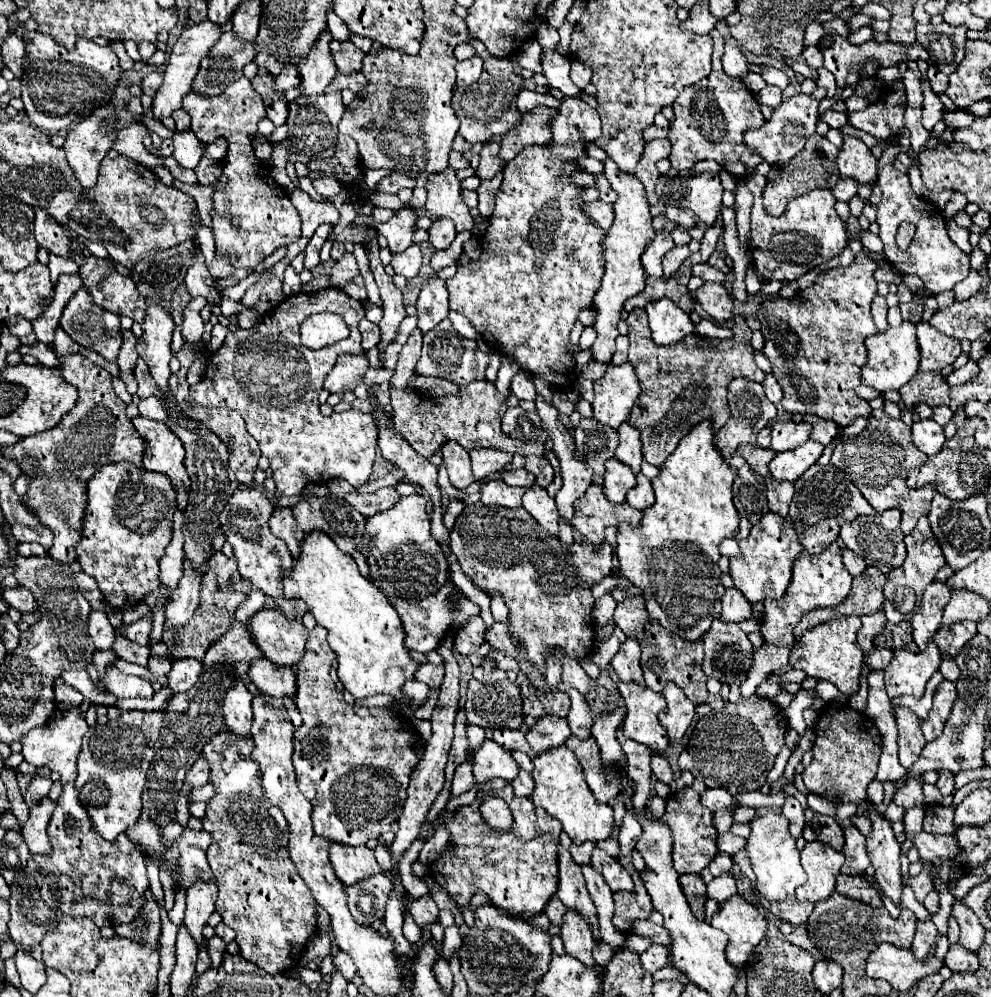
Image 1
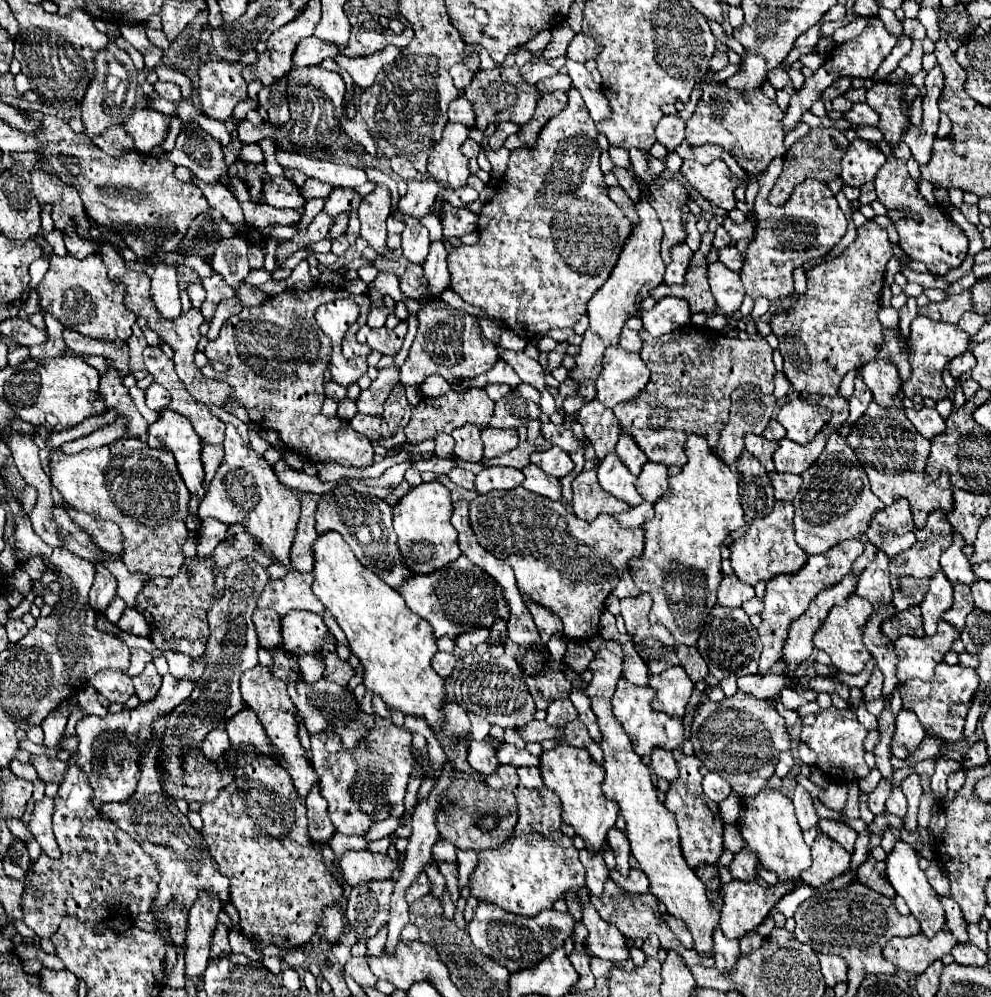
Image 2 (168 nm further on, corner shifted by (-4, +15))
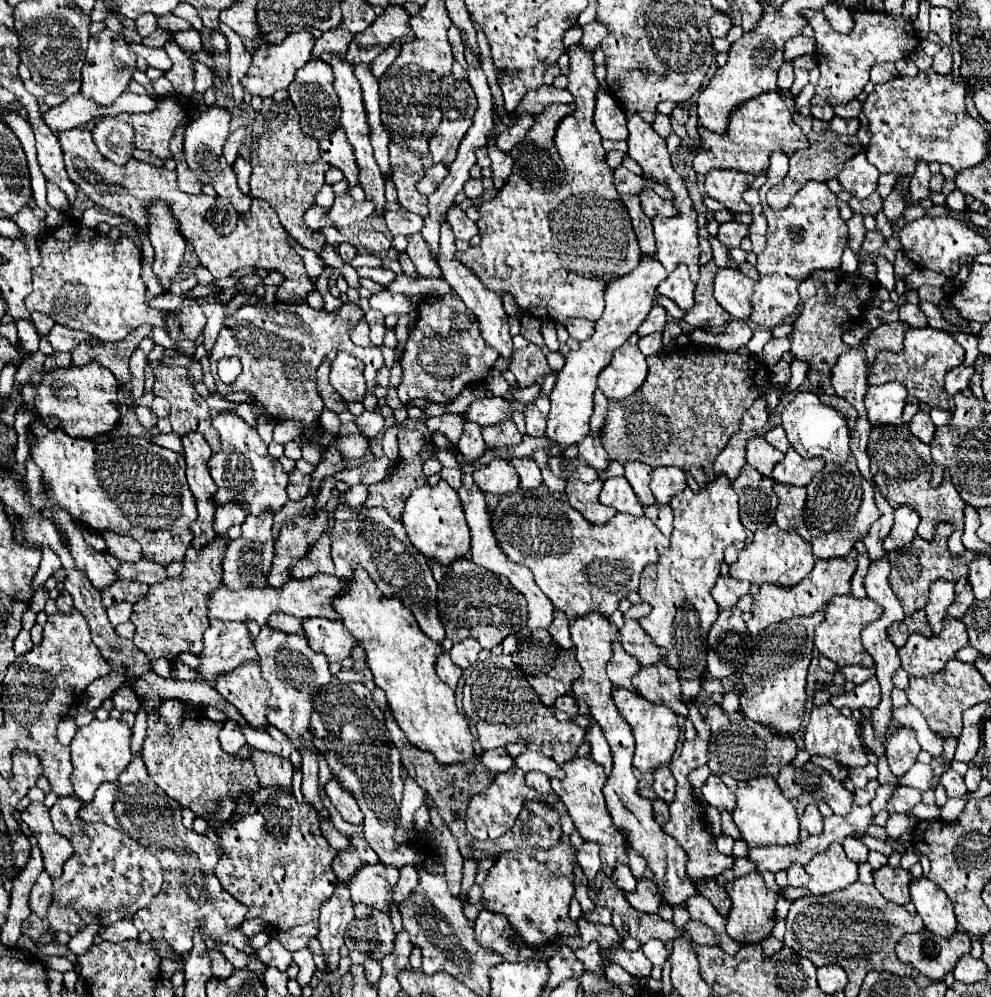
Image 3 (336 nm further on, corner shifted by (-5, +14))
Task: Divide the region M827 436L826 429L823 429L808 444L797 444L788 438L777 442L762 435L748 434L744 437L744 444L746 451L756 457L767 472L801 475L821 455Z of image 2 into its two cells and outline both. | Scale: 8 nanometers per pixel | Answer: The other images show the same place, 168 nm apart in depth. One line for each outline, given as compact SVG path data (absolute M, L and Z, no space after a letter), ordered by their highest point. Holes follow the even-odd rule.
M823 429L808 444L797 444L788 438L780 440L773 455L775 471L801 475L821 455L827 443L827 436L826 429Z
M748 434L744 437L744 444L746 451L756 457L757 461L764 465L767 472L775 471L773 455L778 449L779 442L766 439L762 435Z

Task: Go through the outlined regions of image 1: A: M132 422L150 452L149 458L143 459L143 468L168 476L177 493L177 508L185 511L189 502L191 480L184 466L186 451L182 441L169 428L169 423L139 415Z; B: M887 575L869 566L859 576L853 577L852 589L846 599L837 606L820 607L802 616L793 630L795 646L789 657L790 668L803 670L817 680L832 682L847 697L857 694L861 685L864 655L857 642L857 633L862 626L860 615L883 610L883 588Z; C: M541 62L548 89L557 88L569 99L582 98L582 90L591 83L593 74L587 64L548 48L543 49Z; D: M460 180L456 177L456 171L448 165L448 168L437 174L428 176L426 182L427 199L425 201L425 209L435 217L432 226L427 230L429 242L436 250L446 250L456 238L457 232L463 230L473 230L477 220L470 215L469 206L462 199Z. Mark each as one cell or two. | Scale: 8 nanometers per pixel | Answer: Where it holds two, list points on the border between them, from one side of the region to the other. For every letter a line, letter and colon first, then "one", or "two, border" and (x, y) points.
A: one
B: two, border (859, 617), (853, 614), (843, 618), (830, 618), (811, 627), (796, 645)
C: two, border (571, 59), (568, 75), (582, 89)
D: two, border (435, 218), (447, 217), (457, 231)

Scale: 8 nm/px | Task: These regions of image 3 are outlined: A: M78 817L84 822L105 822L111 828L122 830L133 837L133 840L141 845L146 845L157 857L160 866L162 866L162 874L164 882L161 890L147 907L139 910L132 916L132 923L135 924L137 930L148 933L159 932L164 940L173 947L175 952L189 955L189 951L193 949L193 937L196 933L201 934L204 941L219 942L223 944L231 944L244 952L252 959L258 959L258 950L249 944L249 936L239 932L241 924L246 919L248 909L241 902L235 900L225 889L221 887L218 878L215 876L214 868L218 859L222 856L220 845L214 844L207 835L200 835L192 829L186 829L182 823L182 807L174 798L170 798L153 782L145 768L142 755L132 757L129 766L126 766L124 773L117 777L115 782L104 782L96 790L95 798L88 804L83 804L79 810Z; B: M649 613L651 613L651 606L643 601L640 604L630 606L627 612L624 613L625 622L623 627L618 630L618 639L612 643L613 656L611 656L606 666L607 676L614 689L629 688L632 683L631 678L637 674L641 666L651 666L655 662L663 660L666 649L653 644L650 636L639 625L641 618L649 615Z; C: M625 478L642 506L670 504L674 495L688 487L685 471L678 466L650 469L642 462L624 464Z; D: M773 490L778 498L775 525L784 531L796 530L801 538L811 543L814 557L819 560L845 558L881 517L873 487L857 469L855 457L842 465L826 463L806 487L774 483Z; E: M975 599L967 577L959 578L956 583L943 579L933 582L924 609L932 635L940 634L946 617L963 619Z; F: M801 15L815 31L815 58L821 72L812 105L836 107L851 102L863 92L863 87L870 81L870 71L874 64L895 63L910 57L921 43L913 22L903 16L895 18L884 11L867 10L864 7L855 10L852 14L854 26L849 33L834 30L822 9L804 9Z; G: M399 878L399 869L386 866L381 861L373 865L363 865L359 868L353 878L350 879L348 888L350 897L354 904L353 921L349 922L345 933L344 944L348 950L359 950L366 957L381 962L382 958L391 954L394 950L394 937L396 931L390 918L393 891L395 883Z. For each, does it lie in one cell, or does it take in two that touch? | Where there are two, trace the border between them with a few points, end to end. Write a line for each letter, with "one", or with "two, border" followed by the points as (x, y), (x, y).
A: one
B: two, border (617, 640), (628, 653), (641, 665)
C: two, border (653, 469), (649, 481), (649, 489), (656, 502)
D: two, border (806, 487), (803, 517), (811, 542)
E: two, border (955, 583), (953, 586), (954, 599), (946, 610), (948, 616)
F: one
G: two, border (354, 905), (356, 903), (372, 905), (389, 913)

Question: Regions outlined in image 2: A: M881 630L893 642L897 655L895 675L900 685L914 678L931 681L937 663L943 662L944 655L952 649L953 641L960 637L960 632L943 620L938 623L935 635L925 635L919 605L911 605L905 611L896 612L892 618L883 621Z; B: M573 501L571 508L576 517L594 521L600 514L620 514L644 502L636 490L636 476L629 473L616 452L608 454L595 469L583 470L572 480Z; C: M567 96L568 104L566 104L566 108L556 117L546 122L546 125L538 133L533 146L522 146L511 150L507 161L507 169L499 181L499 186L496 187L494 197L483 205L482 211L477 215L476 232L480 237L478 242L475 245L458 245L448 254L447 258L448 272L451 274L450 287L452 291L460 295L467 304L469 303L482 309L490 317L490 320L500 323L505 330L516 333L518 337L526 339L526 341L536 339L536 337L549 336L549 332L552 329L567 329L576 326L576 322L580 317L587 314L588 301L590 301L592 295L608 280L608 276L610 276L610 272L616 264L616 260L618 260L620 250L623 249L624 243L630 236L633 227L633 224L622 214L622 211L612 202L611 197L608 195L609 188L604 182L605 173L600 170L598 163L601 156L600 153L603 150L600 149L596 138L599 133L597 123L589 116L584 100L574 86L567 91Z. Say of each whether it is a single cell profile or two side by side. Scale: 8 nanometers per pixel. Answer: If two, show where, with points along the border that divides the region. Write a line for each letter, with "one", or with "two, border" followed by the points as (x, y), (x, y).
A: two, border (925, 636), (918, 637), (902, 634), (893, 642)
B: two, border (597, 468), (596, 476), (601, 488), (631, 506)
C: one

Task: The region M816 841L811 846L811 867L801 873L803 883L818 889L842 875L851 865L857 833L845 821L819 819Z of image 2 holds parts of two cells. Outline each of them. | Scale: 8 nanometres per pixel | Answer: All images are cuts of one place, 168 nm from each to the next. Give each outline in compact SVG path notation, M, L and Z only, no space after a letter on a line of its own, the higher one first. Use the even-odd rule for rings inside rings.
M821 818L818 820L817 829L819 832L824 833L825 836L831 837L837 844L841 845L841 848L846 849L848 853L852 853L852 850L854 850L857 833L845 821Z
M822 832L815 840L811 846L811 867L801 873L801 878L804 884L818 889L849 869L851 853Z

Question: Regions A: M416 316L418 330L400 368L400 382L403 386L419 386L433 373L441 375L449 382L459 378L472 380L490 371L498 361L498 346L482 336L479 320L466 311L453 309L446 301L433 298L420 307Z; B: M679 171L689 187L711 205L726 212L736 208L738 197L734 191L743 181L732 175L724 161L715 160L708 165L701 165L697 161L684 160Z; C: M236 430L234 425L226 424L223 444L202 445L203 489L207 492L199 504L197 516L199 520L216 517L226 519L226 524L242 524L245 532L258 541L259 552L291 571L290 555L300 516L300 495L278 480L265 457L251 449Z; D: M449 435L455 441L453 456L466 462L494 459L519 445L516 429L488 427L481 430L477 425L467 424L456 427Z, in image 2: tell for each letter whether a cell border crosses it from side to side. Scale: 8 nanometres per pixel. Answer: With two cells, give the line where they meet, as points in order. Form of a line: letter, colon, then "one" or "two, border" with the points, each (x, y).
A: one
B: one
C: two, border (223, 444), (223, 459), (215, 470), (215, 475), (209, 482), (207, 490)
D: two, border (481, 430), (480, 440), (482, 442), (483, 457)

